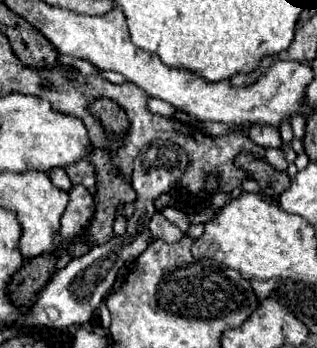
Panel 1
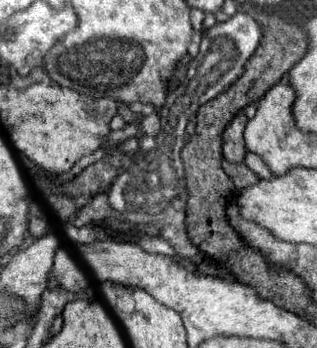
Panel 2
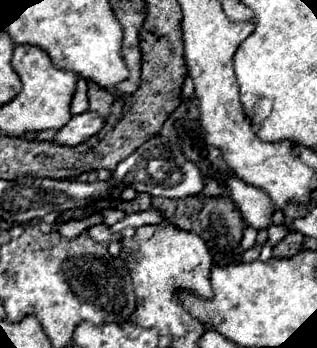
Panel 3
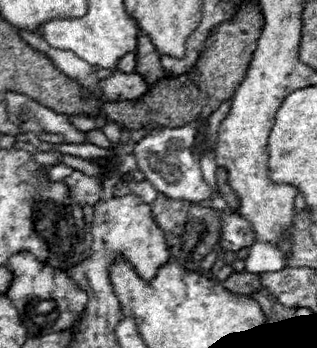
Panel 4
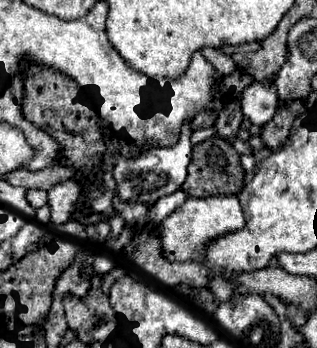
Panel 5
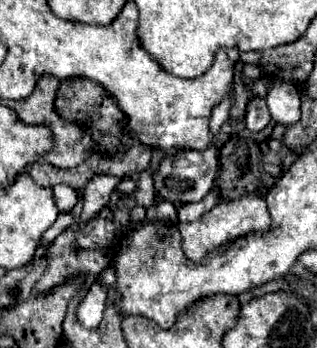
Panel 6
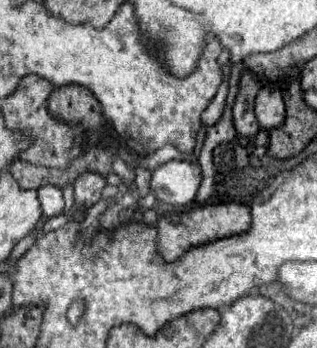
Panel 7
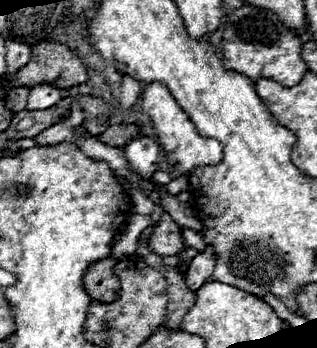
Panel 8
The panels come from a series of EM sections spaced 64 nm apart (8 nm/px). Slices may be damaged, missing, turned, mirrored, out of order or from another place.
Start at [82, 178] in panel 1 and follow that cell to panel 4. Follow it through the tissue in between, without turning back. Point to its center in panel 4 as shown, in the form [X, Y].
[149, 65]

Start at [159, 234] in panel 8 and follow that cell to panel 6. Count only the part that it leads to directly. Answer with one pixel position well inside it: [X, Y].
[96, 196]

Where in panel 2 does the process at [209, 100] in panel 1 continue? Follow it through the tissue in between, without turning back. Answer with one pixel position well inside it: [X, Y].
[208, 309]

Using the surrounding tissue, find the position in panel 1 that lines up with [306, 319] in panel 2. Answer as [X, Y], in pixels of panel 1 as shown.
[21, 19]

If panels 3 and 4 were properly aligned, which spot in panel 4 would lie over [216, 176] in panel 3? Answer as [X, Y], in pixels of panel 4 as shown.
[212, 191]

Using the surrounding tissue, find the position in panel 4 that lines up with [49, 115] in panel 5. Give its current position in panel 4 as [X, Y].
[214, 57]

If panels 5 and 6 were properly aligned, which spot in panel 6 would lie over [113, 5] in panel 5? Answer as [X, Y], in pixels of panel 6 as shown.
[139, 13]

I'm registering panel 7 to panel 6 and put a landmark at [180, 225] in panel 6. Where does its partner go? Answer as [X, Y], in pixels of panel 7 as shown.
[165, 231]

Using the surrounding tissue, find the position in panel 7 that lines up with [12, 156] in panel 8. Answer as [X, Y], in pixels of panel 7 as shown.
[218, 59]

